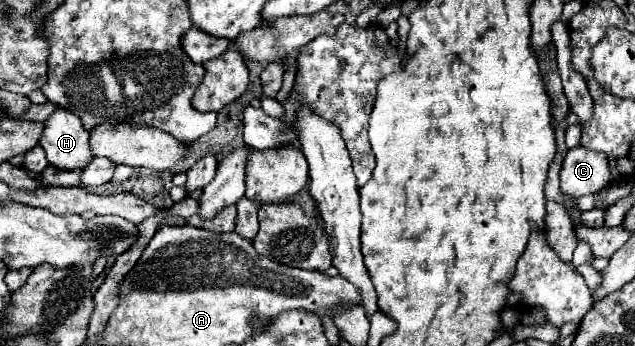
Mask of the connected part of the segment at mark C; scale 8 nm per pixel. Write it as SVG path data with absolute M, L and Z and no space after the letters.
M577 146L563 158L559 172L561 192L571 198L595 194L609 182L609 176L609 162L605 154Z

